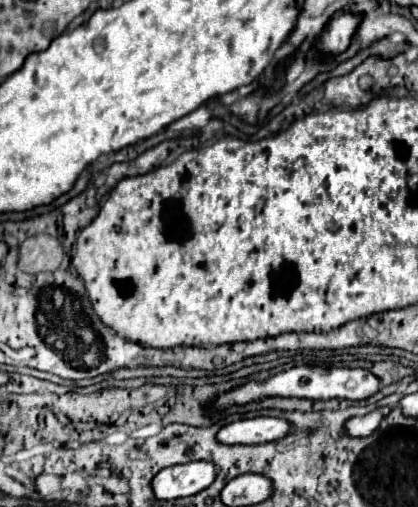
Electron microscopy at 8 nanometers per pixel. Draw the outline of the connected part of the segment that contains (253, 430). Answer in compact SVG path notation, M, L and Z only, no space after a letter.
M246 418L246 420L236 420L220 428L218 432L218 442L222 444L262 444L262 442L272 442L290 432L290 424L280 418Z

